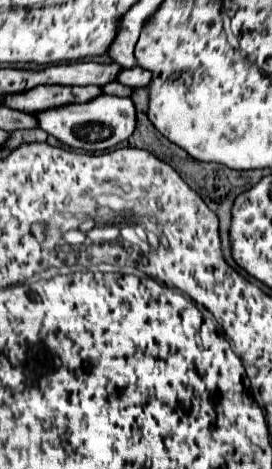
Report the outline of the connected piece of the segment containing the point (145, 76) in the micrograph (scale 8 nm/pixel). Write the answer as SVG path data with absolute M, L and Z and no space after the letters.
M139 66L135 68L125 68L117 74L117 82L119 84L125 84L129 88L139 88L139 86L147 86L149 84L149 78L151 74L147 70L141 70Z

